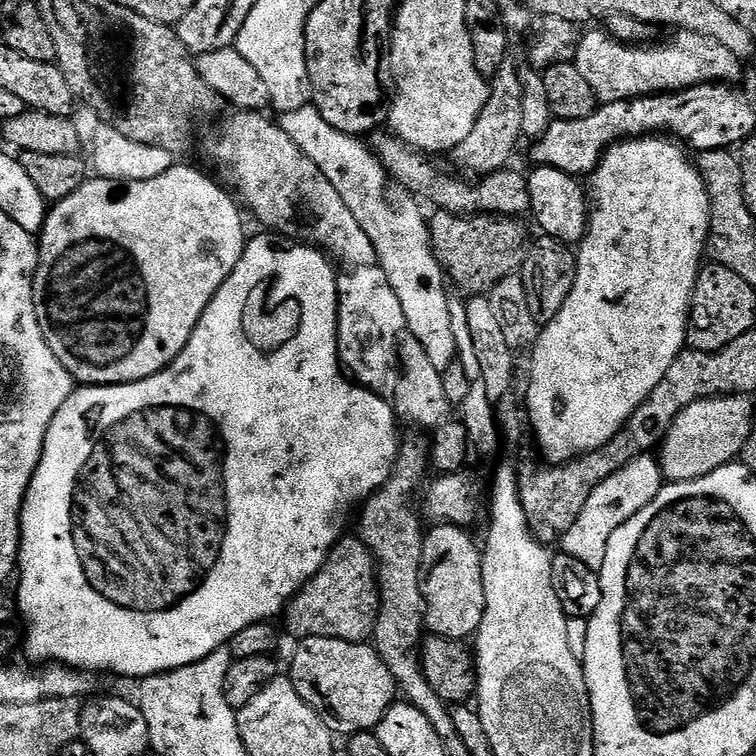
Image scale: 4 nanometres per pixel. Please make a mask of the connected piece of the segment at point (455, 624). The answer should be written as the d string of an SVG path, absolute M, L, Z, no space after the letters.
M437 523L427 529L420 559L420 590L424 595L424 623L434 636L467 641L482 626L486 590L482 582L482 548L459 524Z

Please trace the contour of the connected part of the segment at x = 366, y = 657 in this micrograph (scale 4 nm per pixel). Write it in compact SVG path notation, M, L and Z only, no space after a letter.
M306 638L295 645L292 685L337 737L370 732L382 722L398 696L395 678L371 643L351 644L338 638Z

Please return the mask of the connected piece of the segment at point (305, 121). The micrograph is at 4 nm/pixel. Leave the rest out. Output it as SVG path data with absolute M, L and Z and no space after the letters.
M309 104L299 110L283 113L278 123L280 128L293 139L294 144L318 166L318 170L322 171L334 190L338 191L338 196L345 203L347 210L358 220L358 226L366 230L366 238L370 238L370 242L374 242L376 247L376 259L380 268L386 274L394 294L398 294L398 302L402 302L402 314L406 314L406 326L410 334L421 343L422 350L426 352L426 358L430 358L430 362L434 362L436 368L441 370L447 368L457 359L454 332L450 330L448 310L450 293L444 286L445 270L438 262L436 255L432 253L432 240L428 236L428 220L420 213L421 205L417 197L403 190L388 192L390 178L375 153L357 137L348 136L345 132L330 126L315 105Z

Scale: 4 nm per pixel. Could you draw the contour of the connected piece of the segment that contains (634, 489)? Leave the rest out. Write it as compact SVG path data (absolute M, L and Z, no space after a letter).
M645 454L631 460L627 468L618 470L618 474L611 476L607 484L599 484L594 494L590 494L586 506L582 506L582 512L578 514L578 520L558 542L559 547L570 554L570 558L579 558L581 562L586 562L586 566L598 570L602 562L606 562L606 546L610 542L610 534L614 534L618 526L630 522L630 518L634 518L642 506L650 506L650 502L658 498L665 483L660 460L655 455Z

